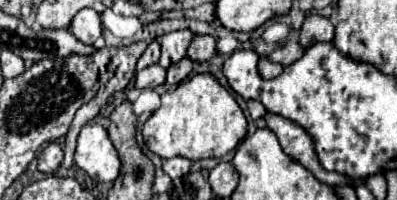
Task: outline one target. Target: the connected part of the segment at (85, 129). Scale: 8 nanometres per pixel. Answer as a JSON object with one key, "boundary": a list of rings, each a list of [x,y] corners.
{"boundary":[[[90,122],[90,124],[82,126],[82,130],[78,134],[78,146],[76,146],[74,160],[76,160],[78,168],[84,170],[92,180],[98,180],[98,182],[114,182],[118,178],[118,172],[120,172],[118,152],[112,146],[112,140],[108,138],[108,130],[102,128],[100,124],[96,124],[96,122]]]}

